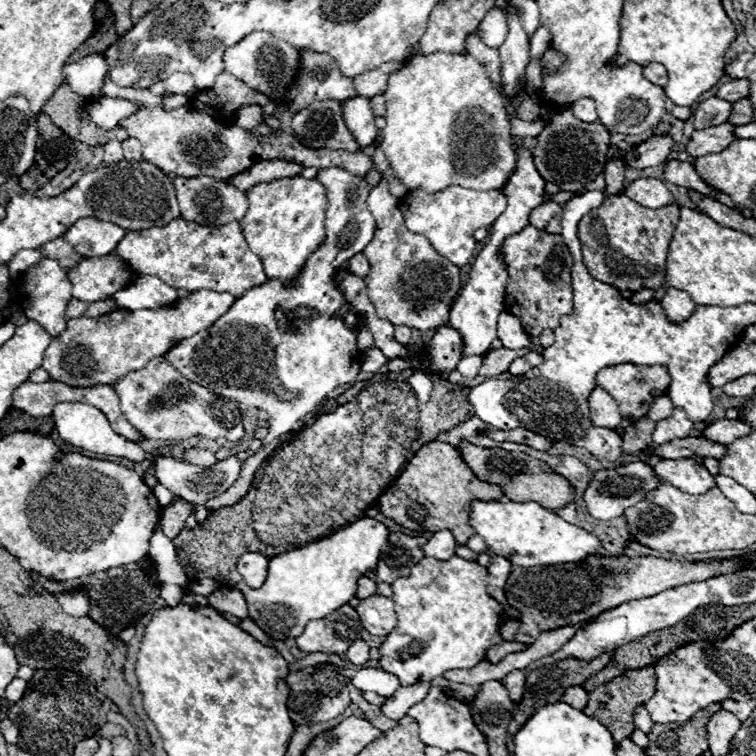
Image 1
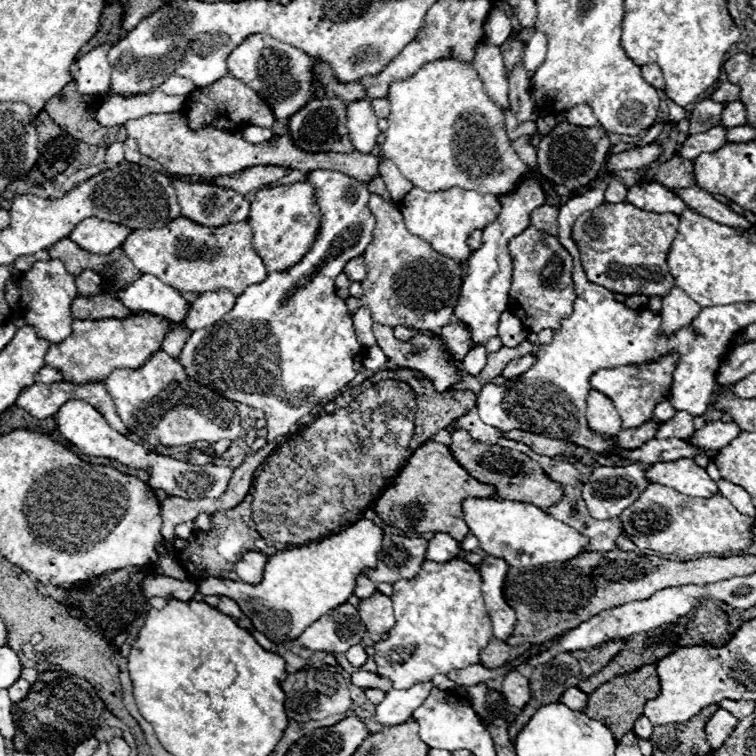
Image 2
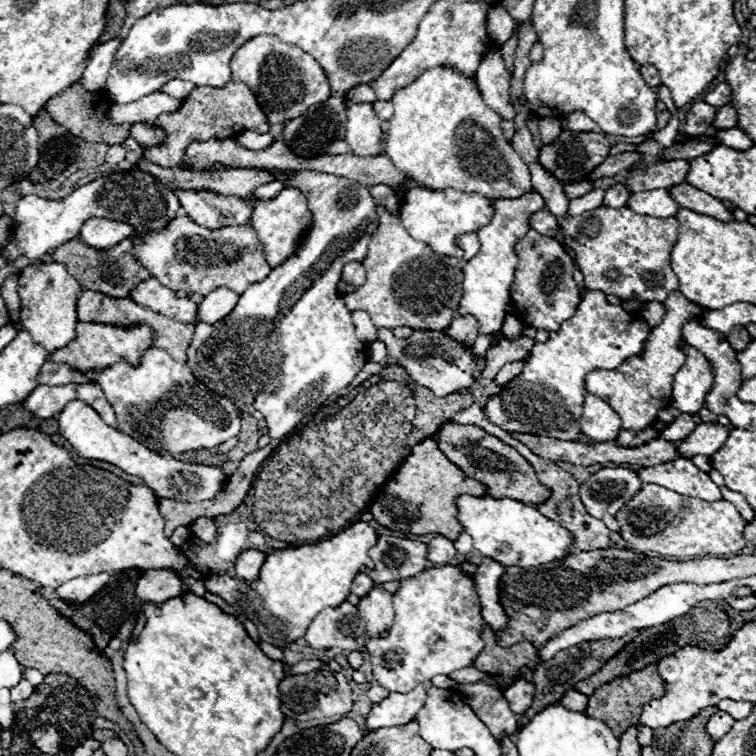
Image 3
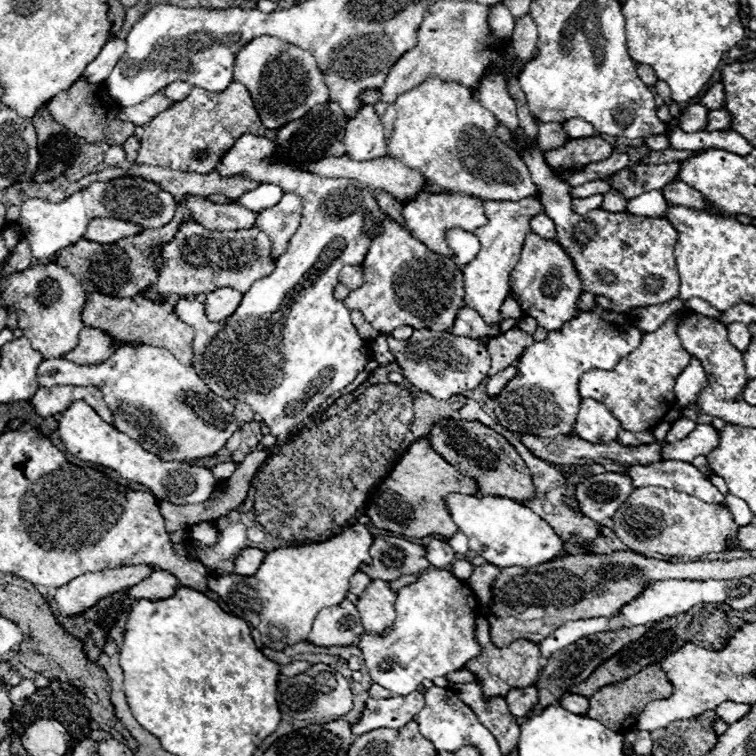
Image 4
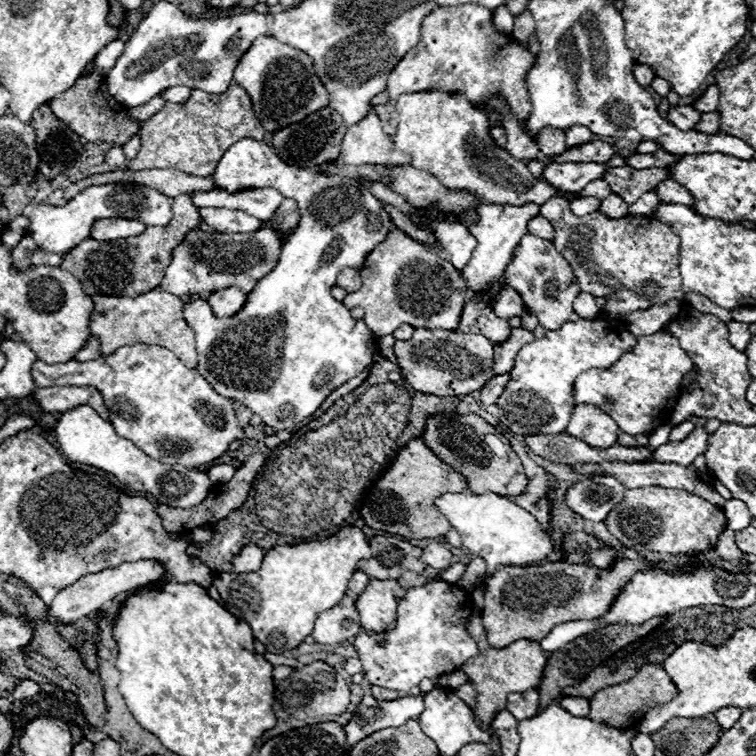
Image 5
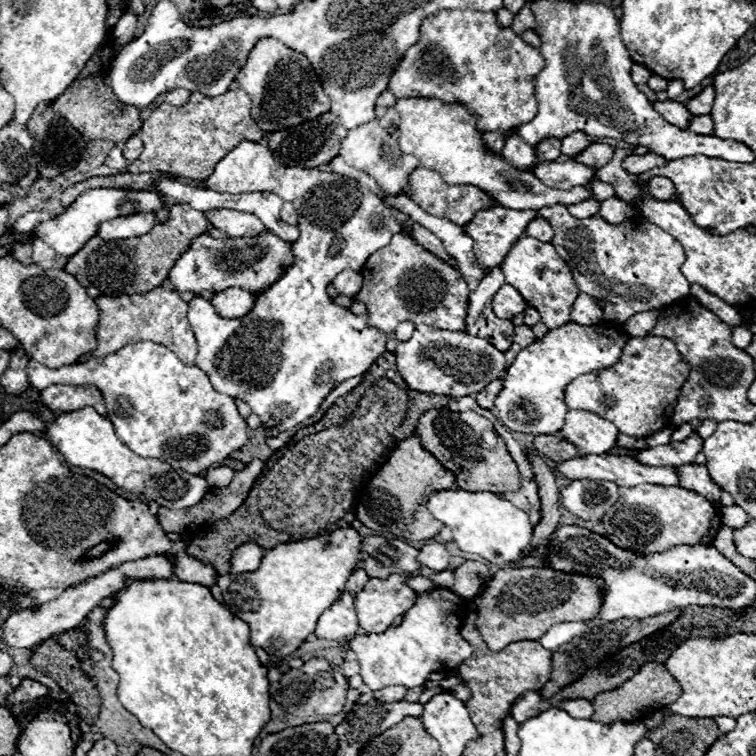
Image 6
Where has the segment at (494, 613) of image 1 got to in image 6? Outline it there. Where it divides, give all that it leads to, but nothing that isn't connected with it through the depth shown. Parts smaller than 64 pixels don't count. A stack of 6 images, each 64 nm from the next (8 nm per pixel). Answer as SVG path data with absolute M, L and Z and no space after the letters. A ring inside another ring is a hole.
M432 588L428 592L416 592L412 608L404 612L398 626L390 626L382 634L364 634L350 640L350 648L360 662L360 676L370 690L382 690L386 686L414 688L422 686L432 672L448 672L458 668L474 648L460 636L464 616L468 614L468 600L454 594L448 588Z

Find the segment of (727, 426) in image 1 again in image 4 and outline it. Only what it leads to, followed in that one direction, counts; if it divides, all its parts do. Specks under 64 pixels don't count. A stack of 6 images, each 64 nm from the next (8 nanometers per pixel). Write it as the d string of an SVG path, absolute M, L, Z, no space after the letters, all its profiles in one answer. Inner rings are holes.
M698 424L692 434L676 444L664 444L664 460L692 462L700 454L708 454L718 446L718 430L710 424Z

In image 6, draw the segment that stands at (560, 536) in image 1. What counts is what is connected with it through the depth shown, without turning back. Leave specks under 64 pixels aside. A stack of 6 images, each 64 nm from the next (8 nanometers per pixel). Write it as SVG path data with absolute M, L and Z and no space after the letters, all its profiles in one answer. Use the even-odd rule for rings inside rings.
M460 488L434 492L428 500L428 510L432 512L432 516L442 520L454 532L454 542L460 550L470 552L470 554L478 554L484 560L488 560L490 564L496 564L500 568L508 566L510 562L520 562L524 558L522 552L532 548L534 524L530 522L530 516L526 512L522 512L520 508L516 508L514 504L510 504L508 500L498 498L492 492L466 492L466 490L460 490Z

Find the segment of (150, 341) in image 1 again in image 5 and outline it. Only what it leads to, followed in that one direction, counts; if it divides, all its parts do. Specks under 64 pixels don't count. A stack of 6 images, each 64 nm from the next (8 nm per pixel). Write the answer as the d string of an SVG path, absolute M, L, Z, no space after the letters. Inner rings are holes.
M224 288L224 290L216 290L208 296L206 300L212 308L212 314L216 318L230 318L234 316L246 302L246 294L238 288ZM90 334L88 342L84 344L84 348L80 348L80 352L76 352L74 360L88 362L88 360L98 360L98 358L104 358L104 354L100 352L100 340L94 334Z

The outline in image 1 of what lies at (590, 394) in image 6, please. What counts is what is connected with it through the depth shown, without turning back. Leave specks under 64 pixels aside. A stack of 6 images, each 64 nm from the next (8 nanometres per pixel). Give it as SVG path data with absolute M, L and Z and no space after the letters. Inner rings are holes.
M670 288L664 294L662 306L664 306L668 318L674 320L674 322L682 322L696 308L696 304L692 302L692 298L684 290L678 290L678 288ZM618 364L618 366L610 366L598 372L596 376L596 384L602 386L604 390L608 390L614 398L616 404L620 408L622 416L646 416L650 402L654 400L654 396L660 396L668 390L670 386L670 376L668 370L662 366L636 366L636 364Z

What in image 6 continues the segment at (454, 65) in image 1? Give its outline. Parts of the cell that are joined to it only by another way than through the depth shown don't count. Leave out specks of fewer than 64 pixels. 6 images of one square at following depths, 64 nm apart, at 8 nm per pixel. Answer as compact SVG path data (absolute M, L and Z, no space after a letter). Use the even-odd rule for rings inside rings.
M398 98L394 104L400 124L398 124L398 144L404 154L416 154L420 168L440 172L446 184L472 184L492 196L496 204L526 210L526 208L546 208L552 204L576 204L586 198L594 198L588 188L572 188L568 192L556 192L556 188L544 188L532 172L520 172L512 168L500 154L488 152L484 148L482 132L478 132L478 118L468 112L464 104L446 104L438 98Z

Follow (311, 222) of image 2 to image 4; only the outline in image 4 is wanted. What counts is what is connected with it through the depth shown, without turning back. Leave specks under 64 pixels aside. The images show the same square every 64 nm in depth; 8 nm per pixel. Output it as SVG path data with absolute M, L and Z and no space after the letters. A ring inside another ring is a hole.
M284 192L282 200L256 214L256 228L268 232L272 240L272 260L278 260L286 250L302 220L302 200L296 194Z

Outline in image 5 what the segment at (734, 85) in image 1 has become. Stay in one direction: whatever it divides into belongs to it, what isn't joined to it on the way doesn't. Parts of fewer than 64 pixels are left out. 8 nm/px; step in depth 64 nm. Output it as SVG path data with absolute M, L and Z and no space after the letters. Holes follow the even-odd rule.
M712 84L696 102L694 108L698 108L700 112L714 112L718 108L718 100L720 100L720 90L716 84Z

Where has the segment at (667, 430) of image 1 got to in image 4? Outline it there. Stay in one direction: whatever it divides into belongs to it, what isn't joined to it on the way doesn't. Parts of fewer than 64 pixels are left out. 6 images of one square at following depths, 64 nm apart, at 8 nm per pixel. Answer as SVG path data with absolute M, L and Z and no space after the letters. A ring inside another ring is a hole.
M680 418L680 420L676 420L676 422L670 426L670 430L668 430L668 434L666 434L664 440L666 440L666 442L682 440L682 438L686 438L694 428L696 428L696 422L688 420L688 418Z

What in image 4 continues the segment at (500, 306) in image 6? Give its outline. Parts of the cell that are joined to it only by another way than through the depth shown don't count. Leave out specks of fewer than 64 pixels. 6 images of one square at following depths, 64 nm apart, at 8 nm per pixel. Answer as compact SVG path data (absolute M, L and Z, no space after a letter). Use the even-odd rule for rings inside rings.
M508 294L508 300L506 300L506 302L504 302L504 306L500 308L500 312L502 312L502 316L504 316L504 318L514 318L514 320L518 320L518 318L522 316L520 304L518 304L518 300L516 300L516 296L514 296L514 294Z

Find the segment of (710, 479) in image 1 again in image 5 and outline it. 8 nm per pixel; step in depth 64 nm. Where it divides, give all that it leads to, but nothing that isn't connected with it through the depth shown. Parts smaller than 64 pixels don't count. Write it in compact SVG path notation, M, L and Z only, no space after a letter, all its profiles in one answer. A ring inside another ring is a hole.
M604 462L604 464L574 464L574 468L578 472L604 472L608 476L616 476L626 488L644 488L644 486L662 486L662 488L678 488L678 490L686 490L686 492L692 492L704 500L708 500L710 504L716 504L716 506L722 506L724 504L724 498L714 490L714 488L708 488L708 484L704 484L702 480L698 480L698 474L696 470L692 468L680 468L680 464L648 464L648 462L630 462L630 464L624 464L624 462Z

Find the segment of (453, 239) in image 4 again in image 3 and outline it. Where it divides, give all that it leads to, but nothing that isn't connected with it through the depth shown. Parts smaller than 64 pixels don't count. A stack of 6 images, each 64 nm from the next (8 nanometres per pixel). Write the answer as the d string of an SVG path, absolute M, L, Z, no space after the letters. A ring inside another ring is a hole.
M472 232L472 234L468 234L468 236L462 236L460 240L458 240L458 244L464 248L464 262L468 262L470 258L474 258L476 254L478 254L478 248L480 248L480 242L478 242L478 236L476 236L476 232Z

